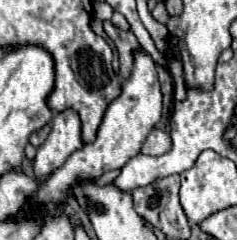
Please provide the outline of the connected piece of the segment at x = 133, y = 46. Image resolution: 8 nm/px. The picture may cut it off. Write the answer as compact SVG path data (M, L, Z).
M103 22L103 28L105 28L105 34L109 36L109 40L115 44L117 48L117 54L119 54L119 62L121 62L121 68L119 68L119 76L121 78L127 78L131 76L131 68L135 64L135 52L143 50L135 38L135 34L131 30L121 30L121 28L115 28L111 22Z

